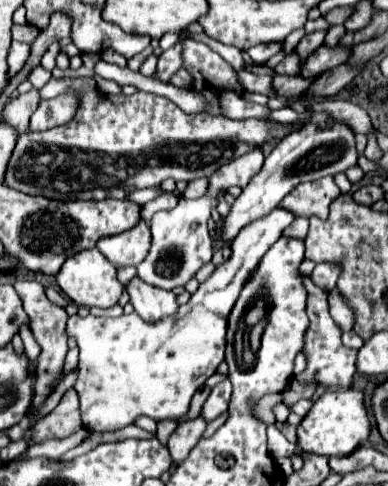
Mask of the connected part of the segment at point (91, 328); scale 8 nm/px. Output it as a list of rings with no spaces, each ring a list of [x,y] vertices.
[[[276,207],[276,211],[270,211],[266,217],[246,225],[238,237],[232,241],[230,257],[214,269],[214,273],[198,287],[198,291],[190,297],[186,305],[182,305],[172,317],[166,317],[158,323],[146,323],[136,313],[122,315],[116,319],[106,317],[94,317],[94,315],[72,315],[68,319],[66,335],[76,339],[76,345],[80,349],[78,359],[78,377],[74,383],[74,389],[80,397],[80,411],[82,411],[82,423],[90,431],[116,431],[126,425],[134,425],[134,421],[140,415],[152,417],[154,421],[182,419],[188,409],[192,395],[206,383],[210,375],[216,373],[218,365],[224,361],[224,347],[226,347],[226,325],[228,315],[248,279],[248,275],[256,269],[264,253],[278,241],[282,231],[294,221],[294,215],[290,211],[284,211]]]

